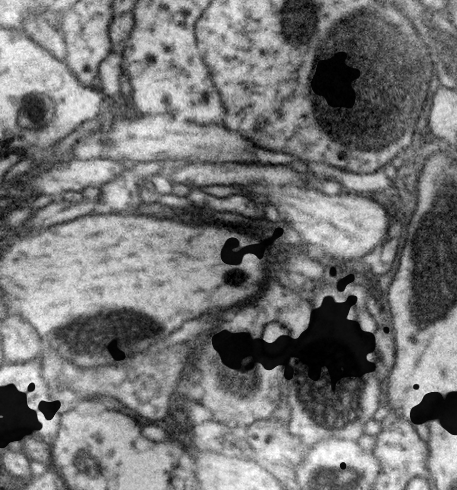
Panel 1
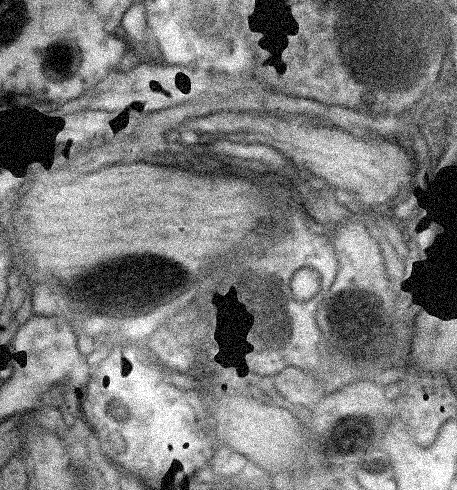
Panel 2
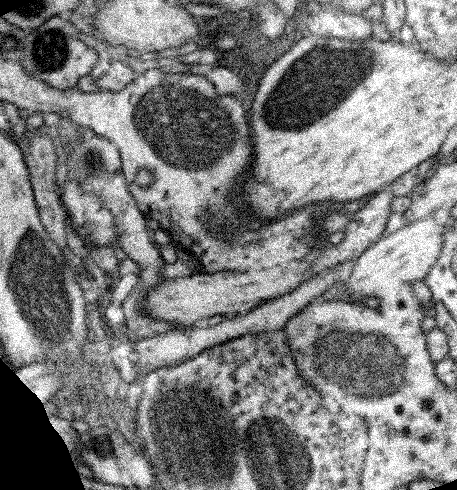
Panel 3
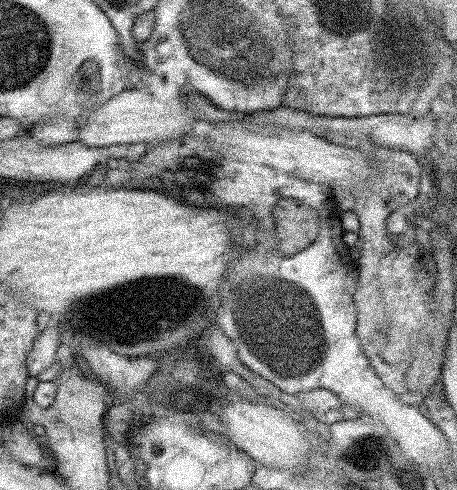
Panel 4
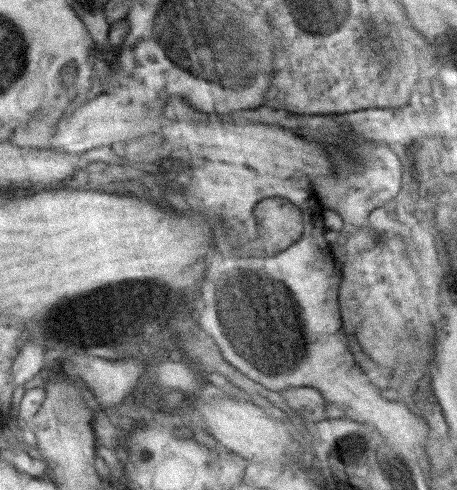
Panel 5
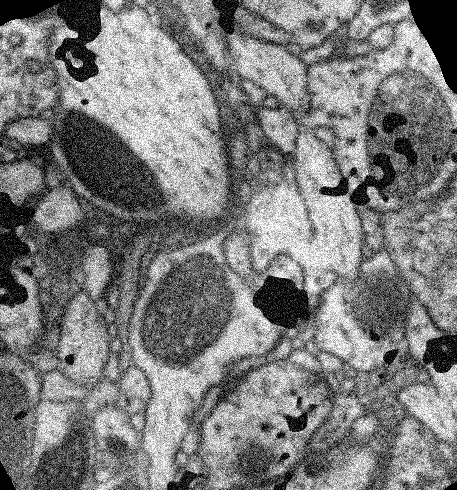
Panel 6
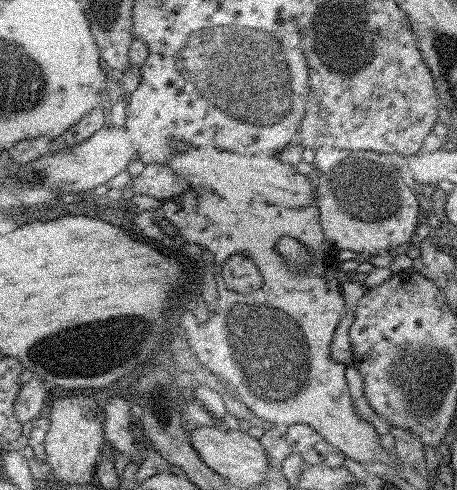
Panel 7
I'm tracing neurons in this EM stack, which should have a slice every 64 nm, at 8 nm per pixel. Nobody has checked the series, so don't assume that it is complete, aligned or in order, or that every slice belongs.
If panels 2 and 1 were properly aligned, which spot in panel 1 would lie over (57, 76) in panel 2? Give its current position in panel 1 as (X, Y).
(32, 125)

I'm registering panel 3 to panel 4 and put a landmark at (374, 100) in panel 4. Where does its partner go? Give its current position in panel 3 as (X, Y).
(200, 372)

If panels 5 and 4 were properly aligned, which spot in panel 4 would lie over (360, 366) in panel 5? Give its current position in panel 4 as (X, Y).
(373, 369)

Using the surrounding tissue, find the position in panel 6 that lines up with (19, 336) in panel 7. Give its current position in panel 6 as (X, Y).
(72, 86)

